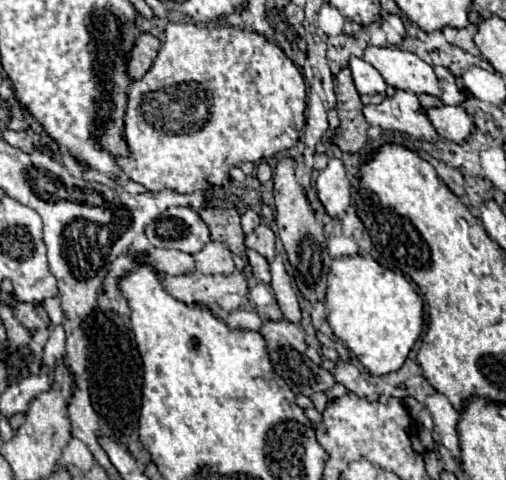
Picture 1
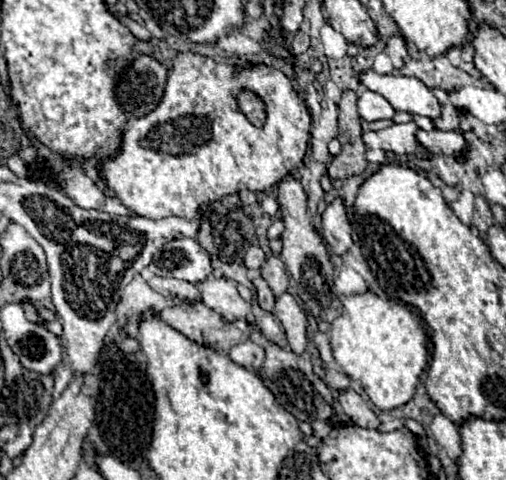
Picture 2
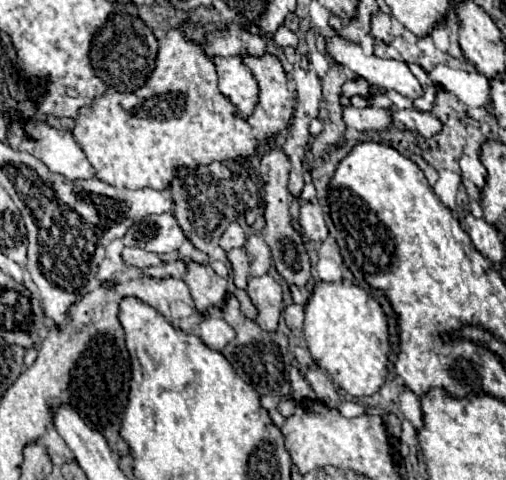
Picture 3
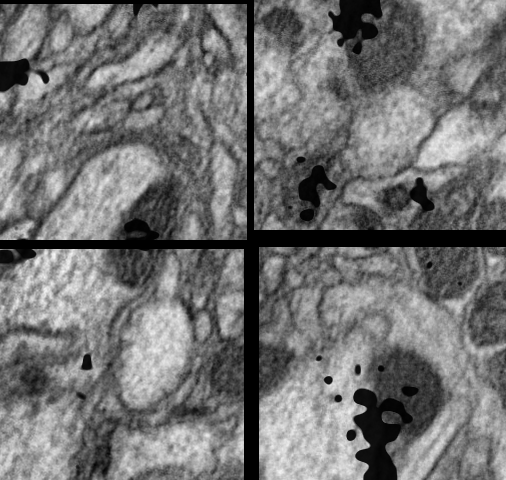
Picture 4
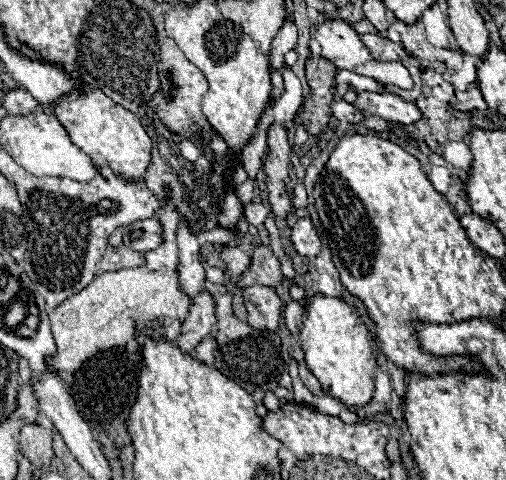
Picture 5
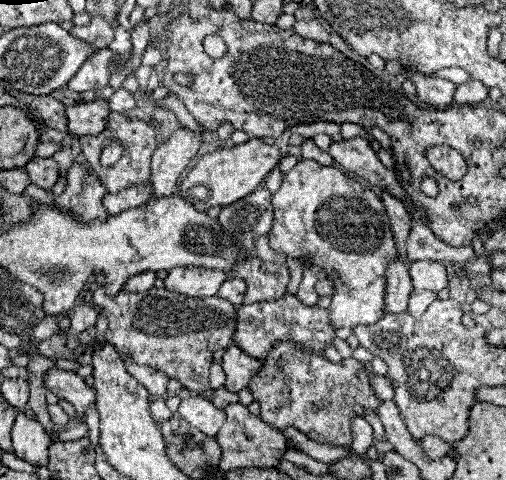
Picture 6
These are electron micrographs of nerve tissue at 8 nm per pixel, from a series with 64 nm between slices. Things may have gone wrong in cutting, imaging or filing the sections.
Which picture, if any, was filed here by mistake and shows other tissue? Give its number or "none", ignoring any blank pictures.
6

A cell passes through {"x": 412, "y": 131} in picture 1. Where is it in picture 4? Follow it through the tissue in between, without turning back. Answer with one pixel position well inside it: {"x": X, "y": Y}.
{"x": 141, "y": 121}

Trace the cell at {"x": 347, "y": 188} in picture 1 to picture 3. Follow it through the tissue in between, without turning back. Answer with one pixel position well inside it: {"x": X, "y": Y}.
{"x": 313, "y": 219}

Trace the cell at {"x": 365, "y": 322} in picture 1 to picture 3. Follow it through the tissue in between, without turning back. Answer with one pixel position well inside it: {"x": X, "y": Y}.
{"x": 345, "y": 329}

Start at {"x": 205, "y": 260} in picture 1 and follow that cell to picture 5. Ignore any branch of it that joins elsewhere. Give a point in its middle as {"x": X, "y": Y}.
{"x": 201, "y": 322}

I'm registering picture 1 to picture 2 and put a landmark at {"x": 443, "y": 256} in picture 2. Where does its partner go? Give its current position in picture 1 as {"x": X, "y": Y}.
{"x": 435, "y": 227}

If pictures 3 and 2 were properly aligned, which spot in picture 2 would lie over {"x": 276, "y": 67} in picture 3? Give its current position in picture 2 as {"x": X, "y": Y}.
{"x": 288, "y": 89}

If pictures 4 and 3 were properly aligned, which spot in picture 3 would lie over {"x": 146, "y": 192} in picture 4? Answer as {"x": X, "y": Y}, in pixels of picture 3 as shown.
{"x": 352, "y": 189}

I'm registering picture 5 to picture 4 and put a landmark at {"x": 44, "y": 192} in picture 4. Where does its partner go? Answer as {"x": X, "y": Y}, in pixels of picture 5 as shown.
{"x": 454, "y": 189}

